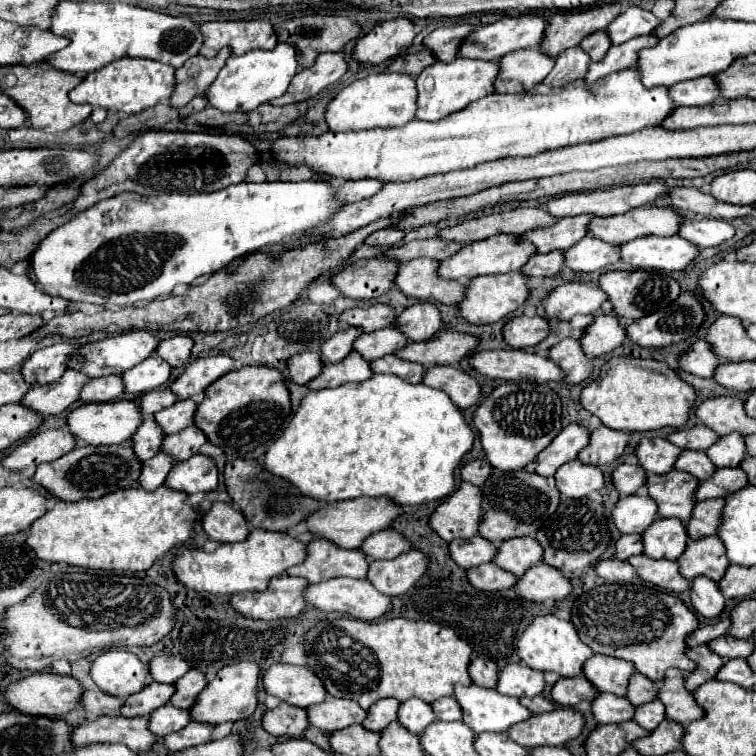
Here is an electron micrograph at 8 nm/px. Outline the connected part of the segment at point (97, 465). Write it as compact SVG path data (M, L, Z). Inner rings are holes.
M80 445L74 447L70 453L58 457L56 461L42 463L34 473L34 483L44 487L52 497L62 501L82 501L88 497L102 497L114 489L124 487L138 487L142 463L136 459L134 451L128 445L102 445L90 447Z

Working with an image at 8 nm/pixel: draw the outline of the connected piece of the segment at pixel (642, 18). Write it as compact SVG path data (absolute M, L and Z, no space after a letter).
M628 7L626 11L622 11L622 15L618 15L618 19L610 23L608 35L614 45L620 45L640 35L652 35L658 25L660 19L652 11L640 7Z

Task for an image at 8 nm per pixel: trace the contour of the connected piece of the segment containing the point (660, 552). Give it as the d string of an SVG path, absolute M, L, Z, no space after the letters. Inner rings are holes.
M656 519L642 533L644 553L650 559L676 559L688 541L686 527L678 519Z

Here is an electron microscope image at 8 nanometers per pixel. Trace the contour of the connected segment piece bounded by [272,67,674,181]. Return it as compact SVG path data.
M636 67L610 73L596 83L586 83L584 79L576 79L566 87L548 87L538 83L538 87L514 93L514 95L488 95L482 97L470 107L448 115L438 123L426 123L414 119L410 127L402 127L402 131L358 131L358 133L326 133L316 139L294 139L282 137L272 147L278 159L286 163L304 165L314 171L318 177L342 177L342 179L362 179L362 177L376 177L382 181L412 181L434 173L446 173L452 169L468 169L484 161L494 161L502 157L528 157L538 155L542 151L560 149L566 145L580 145L580 143L594 143L614 135L628 135L632 131L640 131L646 127L660 125L674 109L674 101L670 97L668 87L644 87L640 81L640 71Z

